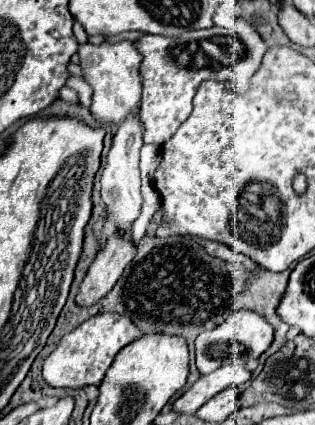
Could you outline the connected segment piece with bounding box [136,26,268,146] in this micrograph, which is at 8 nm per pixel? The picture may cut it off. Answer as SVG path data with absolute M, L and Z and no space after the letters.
M212 26L206 30L192 30L184 32L182 36L160 36L160 34L148 34L136 40L136 48L142 52L144 60L140 66L142 74L142 106L140 106L140 120L144 122L144 142L162 146L166 140L172 138L172 134L178 130L178 126L190 116L192 112L192 100L198 90L198 86L204 80L226 80L230 82L230 88L236 88L238 92L244 92L250 84L250 76L258 70L260 58L266 52L266 44L258 42L258 36L250 36L250 44L246 38L246 44L242 44L236 34L230 34L230 30Z

